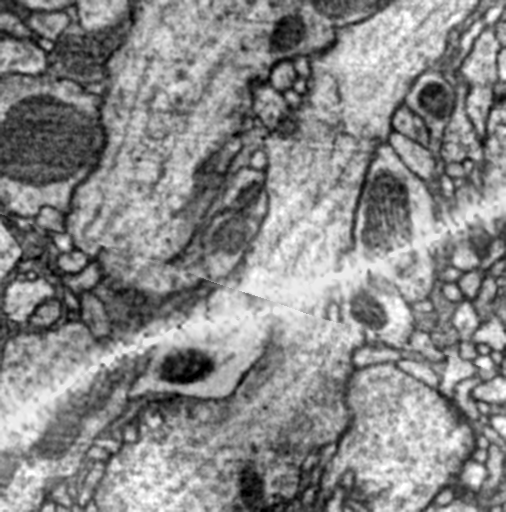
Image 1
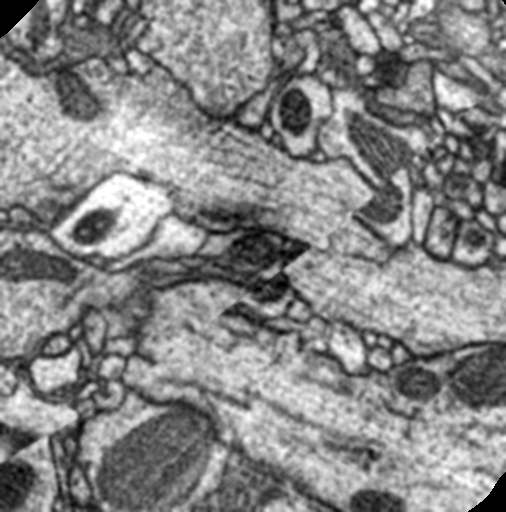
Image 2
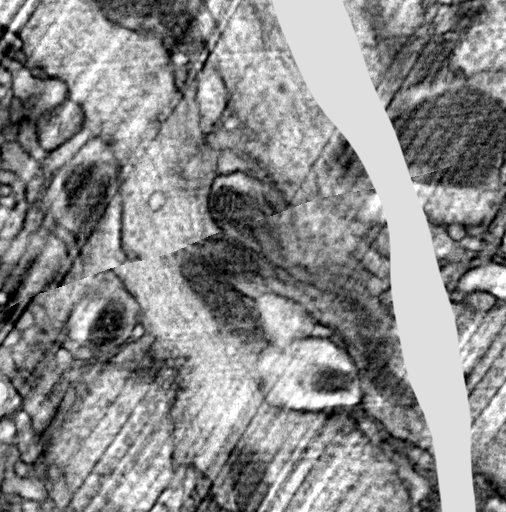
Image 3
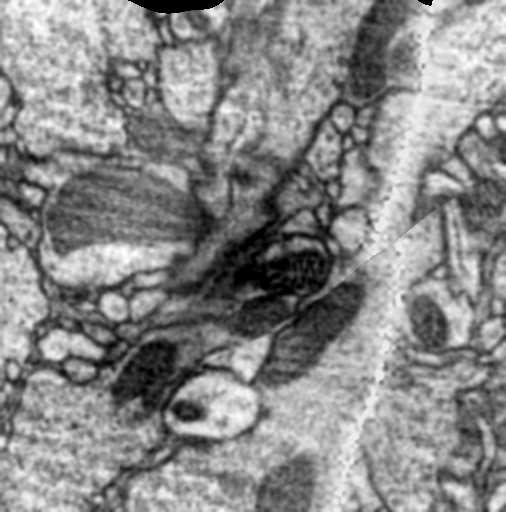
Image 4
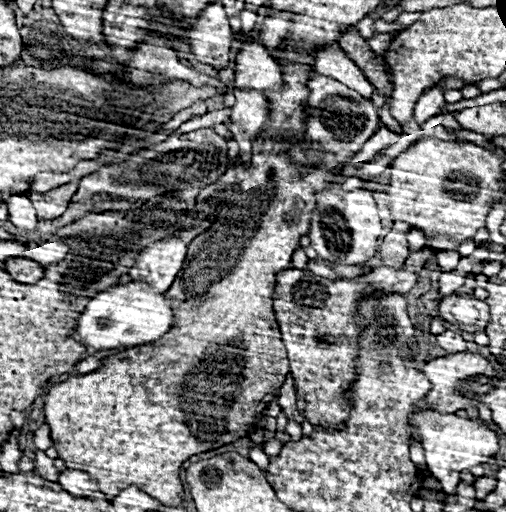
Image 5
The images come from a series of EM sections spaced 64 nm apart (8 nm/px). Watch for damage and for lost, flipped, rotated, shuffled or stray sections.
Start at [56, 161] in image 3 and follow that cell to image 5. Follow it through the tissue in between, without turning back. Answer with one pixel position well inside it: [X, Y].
[331, 61]

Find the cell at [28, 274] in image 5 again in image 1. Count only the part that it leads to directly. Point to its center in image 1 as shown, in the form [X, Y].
[48, 315]

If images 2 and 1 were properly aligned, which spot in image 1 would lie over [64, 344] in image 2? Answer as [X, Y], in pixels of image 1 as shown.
[56, 311]

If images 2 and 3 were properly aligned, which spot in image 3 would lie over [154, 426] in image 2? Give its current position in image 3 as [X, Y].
[440, 162]

